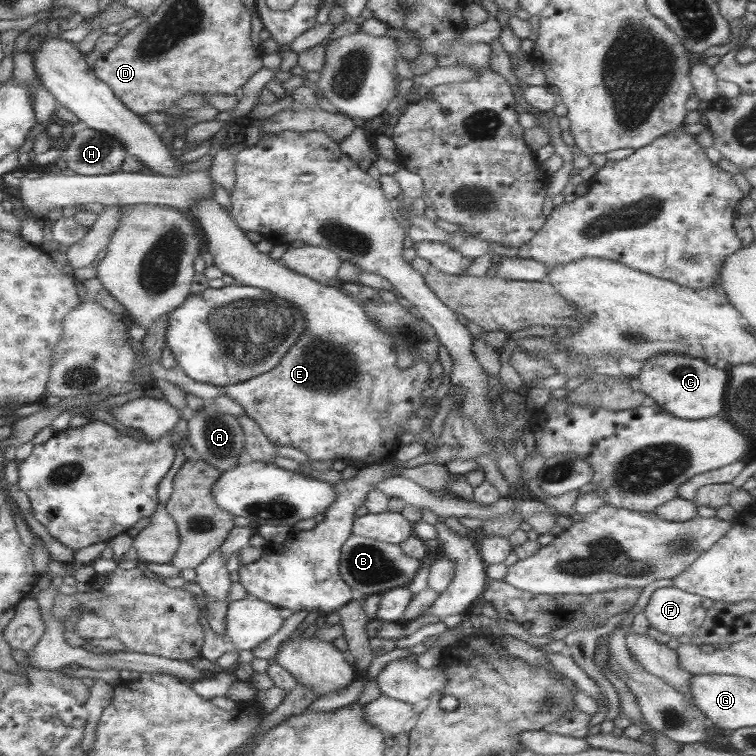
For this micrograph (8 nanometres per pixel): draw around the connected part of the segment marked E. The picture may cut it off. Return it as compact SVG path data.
M213 199L198 200L187 215L194 220L201 234L204 250L213 257L212 265L219 268L222 274L231 276L240 286L267 290L269 294L295 306L303 316L303 333L289 347L279 364L254 378L220 387L224 395L239 404L275 446L297 448L313 461L343 459L347 463L357 460L360 462L358 465L348 466L359 468L379 463L383 458L393 458L395 450L399 448L400 436L405 434L402 425L407 418L414 416L423 403L424 398L419 393L431 381L427 380L430 366L415 361L409 368L397 369L393 339L379 331L379 327L365 315L359 302L355 302L346 292L295 274L267 254L259 253L227 211Z

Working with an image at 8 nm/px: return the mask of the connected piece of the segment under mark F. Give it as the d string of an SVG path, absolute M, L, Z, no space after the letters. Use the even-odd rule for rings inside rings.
M677 587L656 588L642 609L649 627L664 632L670 639L688 634L705 616L700 597Z

